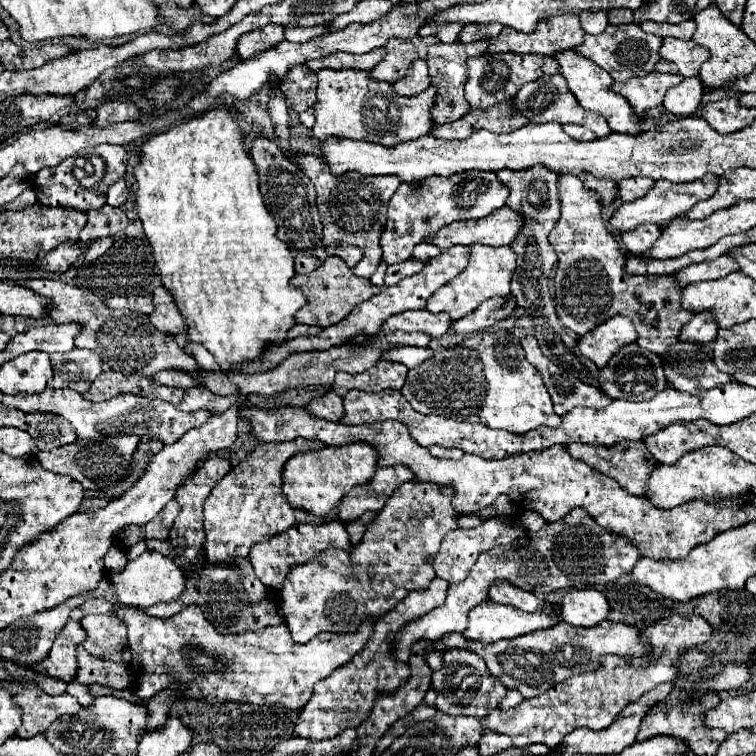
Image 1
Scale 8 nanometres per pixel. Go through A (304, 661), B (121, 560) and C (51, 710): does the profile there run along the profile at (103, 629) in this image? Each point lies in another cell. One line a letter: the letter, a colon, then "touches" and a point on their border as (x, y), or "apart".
A: touches (127, 634)
B: apart
C: apart

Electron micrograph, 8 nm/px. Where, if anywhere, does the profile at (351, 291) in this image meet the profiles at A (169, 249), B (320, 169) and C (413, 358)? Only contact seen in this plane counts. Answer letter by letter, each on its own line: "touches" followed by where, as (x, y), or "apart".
A: touches (300, 293)
B: touches (357, 275)
C: apart

